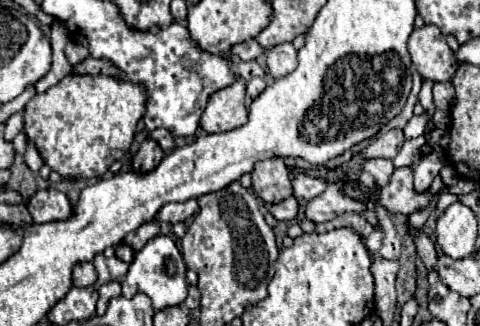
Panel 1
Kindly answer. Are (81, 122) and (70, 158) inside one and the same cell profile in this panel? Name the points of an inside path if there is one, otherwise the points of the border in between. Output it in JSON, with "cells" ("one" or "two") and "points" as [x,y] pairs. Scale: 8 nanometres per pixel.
{"cells":"one","points":[[73,137],[73,159]]}

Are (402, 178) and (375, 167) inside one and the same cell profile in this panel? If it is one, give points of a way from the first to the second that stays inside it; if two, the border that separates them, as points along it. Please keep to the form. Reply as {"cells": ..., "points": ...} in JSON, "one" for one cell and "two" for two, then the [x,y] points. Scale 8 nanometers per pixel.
{"cells":"two","points":[[377,190],[382,189],[384,186],[387,186],[390,183],[395,168]]}

